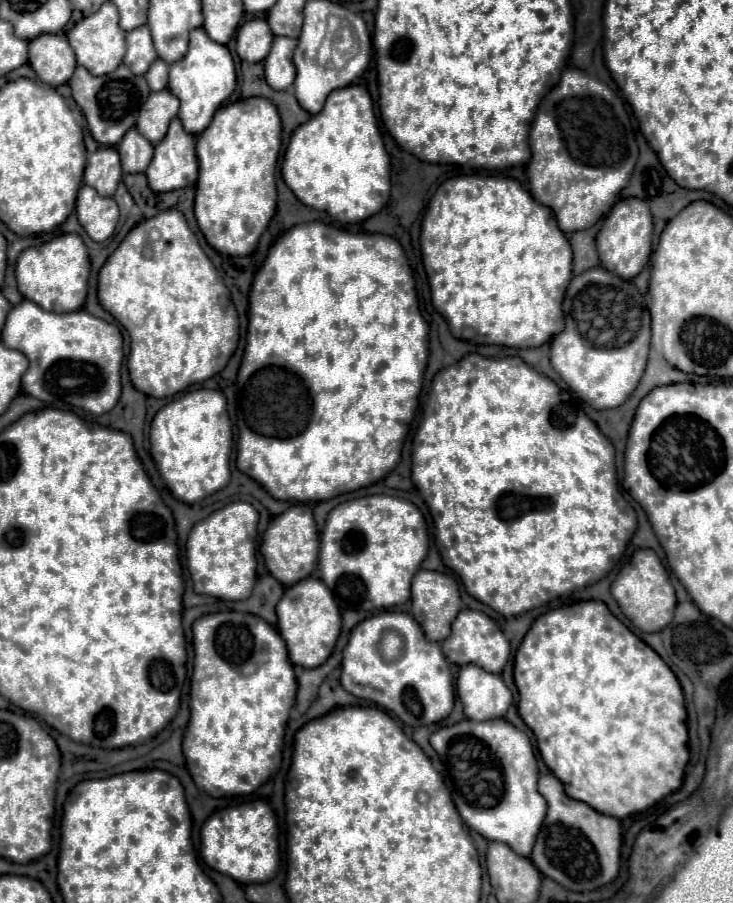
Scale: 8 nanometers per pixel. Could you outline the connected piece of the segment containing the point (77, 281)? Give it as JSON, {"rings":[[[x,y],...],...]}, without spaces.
{"rings":[[[67,233],[39,247],[25,249],[17,259],[15,277],[17,277],[17,287],[25,299],[35,301],[39,307],[53,313],[69,313],[81,309],[85,303],[89,271],[91,263],[83,239],[77,233]]]}

